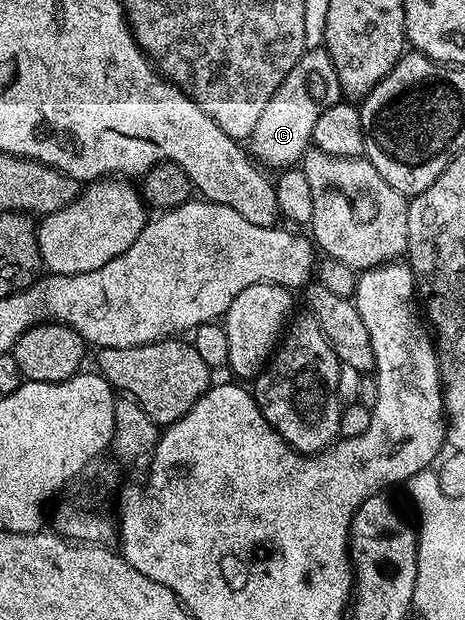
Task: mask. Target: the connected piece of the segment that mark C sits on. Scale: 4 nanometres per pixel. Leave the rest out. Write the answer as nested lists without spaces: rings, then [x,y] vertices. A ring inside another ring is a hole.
[[[326,48],[305,50],[298,63],[271,96],[248,140],[251,156],[263,166],[282,169],[297,164],[308,151],[314,126],[323,111],[341,102],[343,89]]]

